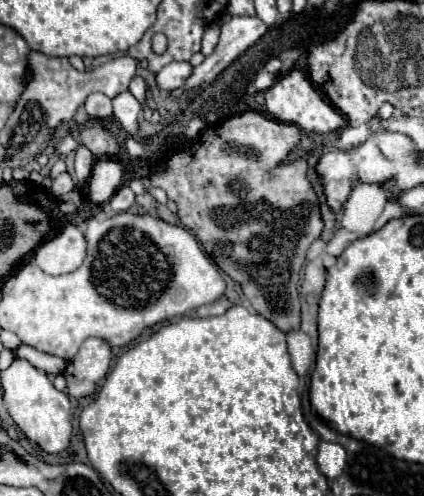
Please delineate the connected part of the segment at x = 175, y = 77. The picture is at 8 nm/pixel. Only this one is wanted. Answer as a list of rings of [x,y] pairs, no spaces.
[[[170,62],[156,74],[156,84],[160,90],[174,90],[190,76],[192,66],[188,62]]]

